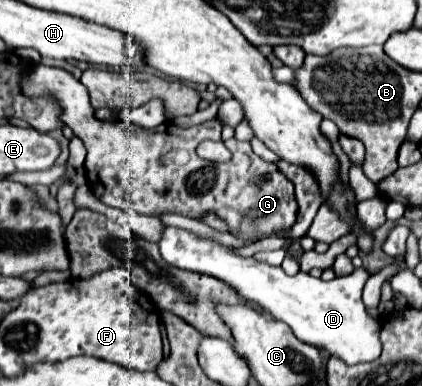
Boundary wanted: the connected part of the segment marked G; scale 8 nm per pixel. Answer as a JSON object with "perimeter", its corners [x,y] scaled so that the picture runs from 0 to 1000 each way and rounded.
{"perimeter":[[[78,168],[50,205],[50,236],[59,251],[121,251],[145,293],[140,308],[159,319],[182,355],[197,360],[206,381],[206,469],[220,505],[258,531],[258,536],[310,536],[325,552],[348,552],[382,562],[386,552],[424,552],[453,567],[476,567],[491,552],[509,552],[519,567],[533,573],[538,598],[576,624],[614,624],[642,609],[656,609],[671,593],[690,593],[704,562],[704,526],[694,505],[694,474],[656,438],[652,422],[633,422],[595,391],[590,370],[543,360],[543,391],[552,412],[543,422],[495,422],[467,407],[462,381],[486,360],[519,360],[524,365],[524,324],[514,308],[486,313],[476,324],[424,334],[410,319],[386,319],[367,334],[339,334],[315,319],[291,313],[235,313],[220,303],[220,277],[211,272],[211,241],[192,210],[182,210],[168,189],[135,174],[111,168]]]}

